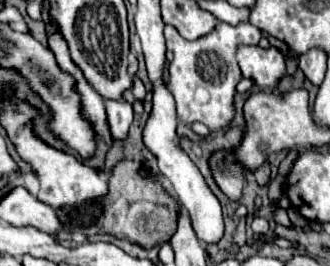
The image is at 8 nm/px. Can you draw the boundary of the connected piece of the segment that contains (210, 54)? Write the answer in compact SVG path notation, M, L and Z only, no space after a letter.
M249 22L237 26L217 24L211 34L201 36L193 42L181 38L173 26L165 26L167 50L173 52L169 64L169 90L177 102L177 118L185 124L203 122L209 130L223 130L233 118L233 94L241 80L241 72L235 60L235 48L239 44L257 44L261 40L261 30Z

